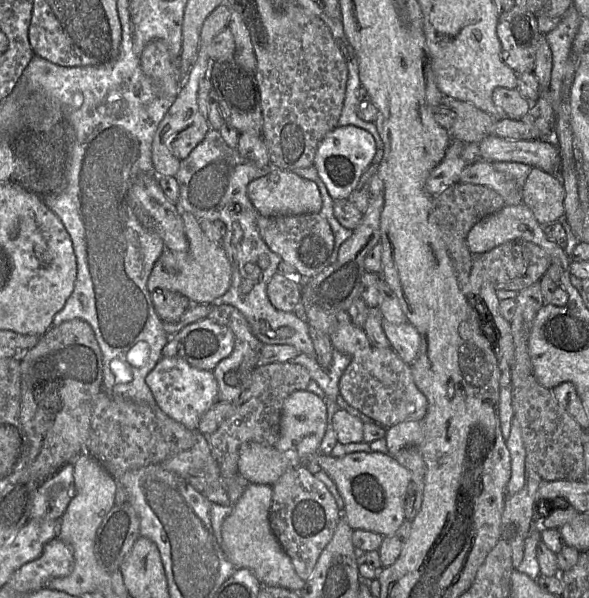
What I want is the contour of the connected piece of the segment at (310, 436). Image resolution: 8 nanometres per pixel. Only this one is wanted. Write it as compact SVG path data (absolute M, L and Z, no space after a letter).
M296 390L284 401L280 436L274 446L280 451L296 451L302 458L307 458L319 451L327 426L328 413L325 400L308 390Z

